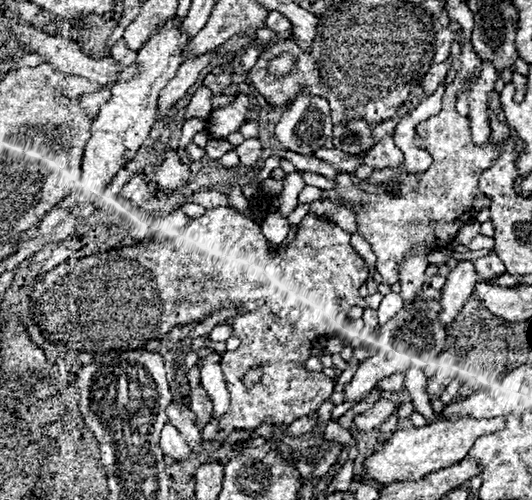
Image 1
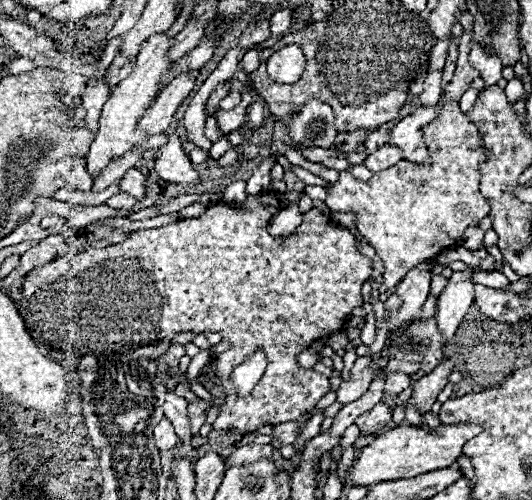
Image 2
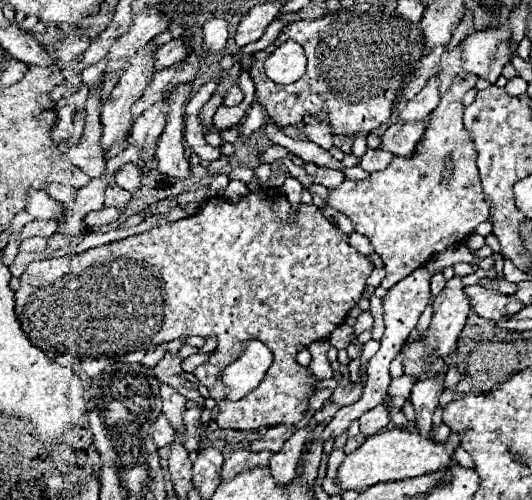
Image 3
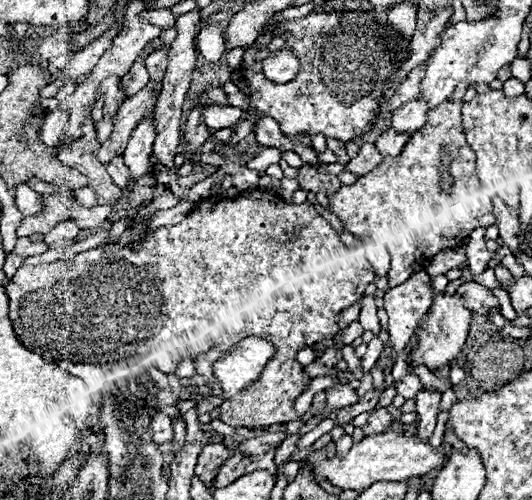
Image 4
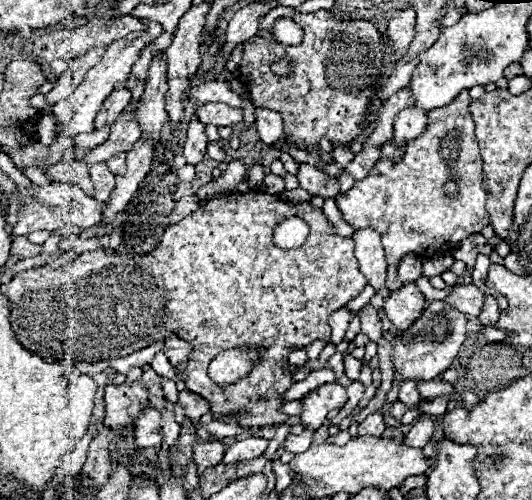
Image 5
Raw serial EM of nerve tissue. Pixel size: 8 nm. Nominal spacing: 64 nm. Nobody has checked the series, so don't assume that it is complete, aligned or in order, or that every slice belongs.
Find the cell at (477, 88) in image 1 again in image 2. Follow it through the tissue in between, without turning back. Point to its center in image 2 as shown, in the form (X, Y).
(491, 67)

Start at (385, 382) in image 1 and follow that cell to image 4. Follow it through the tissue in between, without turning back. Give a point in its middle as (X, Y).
(411, 384)

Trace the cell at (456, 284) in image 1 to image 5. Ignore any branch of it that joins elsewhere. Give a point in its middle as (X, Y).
(427, 349)

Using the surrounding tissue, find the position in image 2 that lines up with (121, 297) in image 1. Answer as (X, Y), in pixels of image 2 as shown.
(118, 296)

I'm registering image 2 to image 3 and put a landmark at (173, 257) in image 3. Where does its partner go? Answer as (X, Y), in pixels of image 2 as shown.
(173, 257)

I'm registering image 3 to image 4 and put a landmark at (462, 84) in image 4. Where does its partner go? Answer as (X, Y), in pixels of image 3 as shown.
(466, 82)

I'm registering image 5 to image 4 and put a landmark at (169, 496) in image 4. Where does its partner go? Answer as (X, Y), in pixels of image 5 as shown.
(165, 498)

